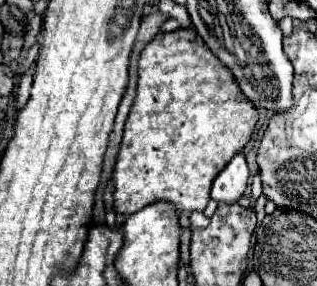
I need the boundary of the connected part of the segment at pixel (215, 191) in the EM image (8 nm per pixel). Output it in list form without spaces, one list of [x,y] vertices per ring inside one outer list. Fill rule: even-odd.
[[[238,152],[228,164],[226,168],[214,178],[212,184],[212,198],[218,202],[226,202],[232,204],[236,202],[246,186],[248,186],[248,166],[246,166],[246,158],[244,152]]]

